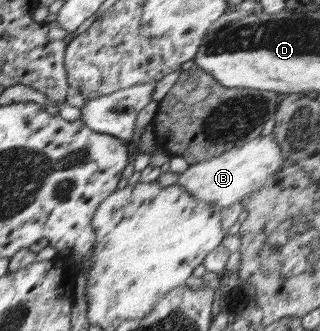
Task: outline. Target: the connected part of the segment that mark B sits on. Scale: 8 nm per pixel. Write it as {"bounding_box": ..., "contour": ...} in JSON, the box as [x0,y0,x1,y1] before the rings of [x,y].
{"bounding_box":[177,135,288,210],"contour":[[[273,135],[259,136],[241,146],[235,146],[233,150],[227,150],[221,156],[191,165],[179,175],[177,183],[201,202],[218,204],[223,210],[231,204],[245,202],[253,192],[257,192],[263,186],[266,180],[277,174],[281,165],[288,164],[288,159],[283,157],[281,147]]]}

